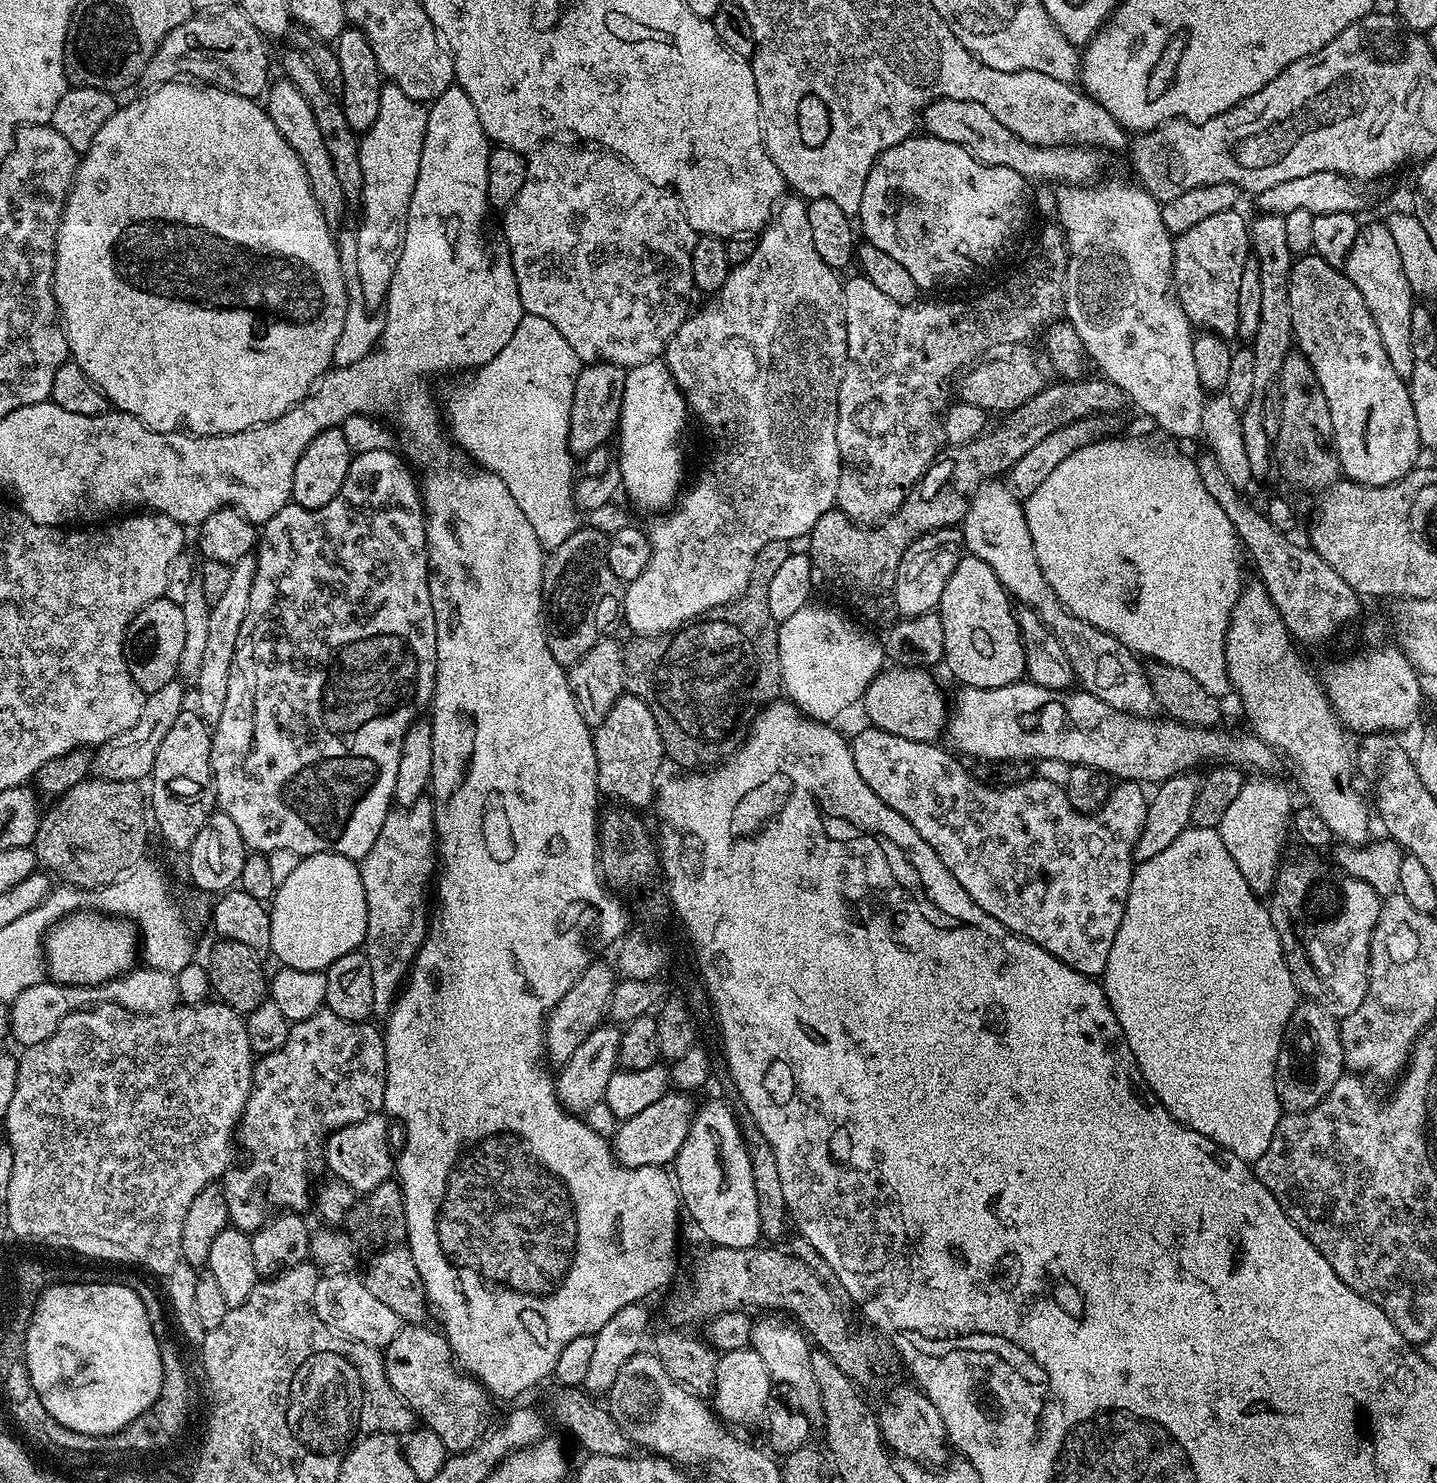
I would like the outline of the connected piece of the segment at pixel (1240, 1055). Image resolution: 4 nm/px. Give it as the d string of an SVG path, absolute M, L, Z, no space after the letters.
M1190 826L1178 834L1178 838L1174 838L1174 842L1162 850L1162 854L1135 865L1130 894L1126 898L1126 910L1122 914L1118 934L1114 934L1114 946L1110 946L1110 958L1106 958L1102 977L1104 993L1114 1010L1114 1018L1118 1018L1118 1026L1122 1026L1122 1034L1138 1062L1140 1073L1162 1106L1166 1106L1178 1123L1185 1124L1190 1130L1198 1130L1198 1134L1210 1138L1210 1142L1249 1162L1255 1162L1262 1158L1262 1154L1266 1154L1266 1146L1270 1146L1270 1138L1274 1138L1274 1130L1282 1115L1274 1086L1274 1070L1280 1044L1284 1041L1284 1031L1298 1003L1296 980L1288 969L1278 930L1274 930L1272 925L1271 911L1260 904L1263 904L1261 897L1252 892L1250 886L1246 886L1246 878L1242 878L1242 870L1238 870L1234 858L1230 858L1230 850L1226 850L1219 831Z

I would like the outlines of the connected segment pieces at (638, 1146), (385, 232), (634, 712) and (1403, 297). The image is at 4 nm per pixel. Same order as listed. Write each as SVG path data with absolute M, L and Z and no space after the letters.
M669 1090L654 1106L646 1106L634 1118L619 1121L615 1136L611 1137L612 1151L616 1160L627 1168L642 1166L668 1166L675 1161L678 1150L682 1150L682 1142L686 1142L686 1134L692 1125L697 1105L692 1104L693 1097L687 1092Z
M385 83L382 103L374 126L360 136L360 161L364 182L364 217L360 228L355 229L356 253L358 254L358 278L362 278L362 292L366 306L376 310L383 305L390 290L390 278L398 270L398 258L402 258L402 246L406 242L406 222L410 214L410 198L414 198L414 186L418 182L418 170L422 166L422 146L426 138L428 108L410 94L406 94L397 84Z
M620 696L610 708L610 714L594 729L592 741L598 766L596 787L601 797L609 796L612 799L609 801L633 810L644 810L647 804L649 807L658 791L656 775L660 763L666 760L662 734L650 706L639 696Z
M1365 223L1361 227L1358 238L1354 238L1354 246L1350 246L1342 271L1354 286L1358 286L1358 294L1366 298L1370 318L1374 318L1374 326L1378 326L1378 335L1382 337L1382 347L1390 358L1390 366L1394 366L1400 376L1411 377L1414 345L1410 342L1410 314L1414 307L1414 293L1387 223Z

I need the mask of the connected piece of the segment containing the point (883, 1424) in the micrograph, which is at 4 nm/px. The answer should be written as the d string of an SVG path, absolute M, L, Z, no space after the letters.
M911 1383L900 1384L888 1392L888 1405L879 1409L878 1419L884 1441L906 1460L925 1466L940 1466L949 1459L948 1431L942 1422L942 1414L934 1407L934 1402L926 1398L919 1388Z

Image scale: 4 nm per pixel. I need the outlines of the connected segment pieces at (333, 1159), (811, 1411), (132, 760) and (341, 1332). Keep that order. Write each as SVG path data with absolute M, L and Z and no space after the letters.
M377 1114L331 1133L324 1145L327 1171L332 1171L339 1183L348 1185L357 1194L370 1193L388 1180L394 1172L394 1148L392 1152L388 1145L388 1123L387 1115Z
M764 1314L752 1326L750 1347L762 1358L773 1385L784 1387L783 1399L796 1411L816 1422L824 1415L818 1394L818 1382L814 1380L814 1369L810 1366L814 1348L809 1337L795 1323L787 1324L776 1314Z
M171 680L161 689L149 693L143 702L139 720L122 734L114 735L106 743L97 747L93 755L93 773L108 781L143 781L153 770L154 759L157 757L158 747L166 738L167 731L174 726L178 714L183 712L185 685L179 680Z
M332 1270L329 1276L321 1275L314 1286L312 1309L322 1318L322 1322L336 1336L344 1340L362 1342L371 1348L382 1350L398 1334L402 1322L390 1306L386 1306L379 1298L374 1298L370 1290L366 1290L363 1279L359 1275L351 1276L344 1270Z

